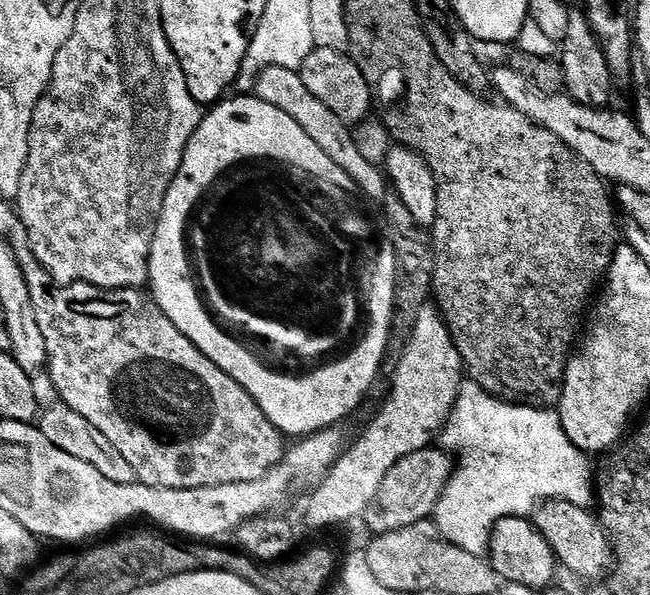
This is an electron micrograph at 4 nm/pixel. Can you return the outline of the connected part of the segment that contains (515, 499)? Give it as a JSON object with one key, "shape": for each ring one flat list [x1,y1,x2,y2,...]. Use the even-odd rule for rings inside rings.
{"shape":[[471,382,461,383,459,391,456,394,456,400,452,403,452,413,449,414,448,420,444,423,444,427,438,436,439,447,443,448,449,454,460,452,460,465,456,464,451,469,450,475,444,482,444,488,441,490,440,497,436,502,436,510,434,513,434,523,437,532,444,540,449,540,454,546,458,546,462,550,466,550,470,554,483,557,488,549,488,531,492,528,494,522,498,522,504,516,523,516,536,511,538,505,546,500,565,500,579,508,588,508,594,500,594,472,588,466,589,457,580,449,575,448,570,442,570,438,566,438,566,434,560,425,559,415,555,411,549,410,544,406,533,406,530,404,513,404,507,400,498,400,494,396,489,396,483,392,477,384]]}

